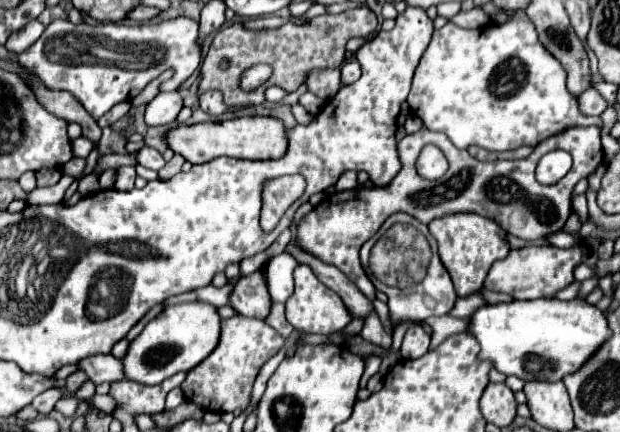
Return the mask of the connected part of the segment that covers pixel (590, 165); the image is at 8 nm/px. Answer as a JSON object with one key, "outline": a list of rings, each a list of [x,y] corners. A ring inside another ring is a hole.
{"outline":[[[574,126],[562,134],[556,134],[540,142],[534,148],[534,152],[524,160],[482,162],[474,158],[468,150],[458,150],[450,142],[450,138],[446,138],[446,134],[430,132],[426,128],[418,130],[416,134],[404,136],[398,142],[398,152],[400,152],[400,160],[404,168],[388,186],[382,186],[382,188],[358,186],[348,192],[336,192],[328,196],[320,206],[316,206],[300,222],[296,230],[298,246],[312,252],[324,262],[338,266],[370,300],[374,300],[376,288],[360,264],[360,248],[368,238],[372,238],[380,230],[382,222],[390,214],[404,212],[422,224],[430,224],[434,218],[442,218],[446,214],[474,212],[474,214],[494,220],[510,234],[516,234],[524,240],[538,240],[538,238],[544,238],[542,230],[558,232],[564,228],[572,212],[574,186],[582,178],[588,178],[604,160],[600,130],[596,126],[590,126],[590,128]],[[426,144],[438,146],[448,160],[448,170],[440,180],[424,180],[414,170],[414,162]],[[552,150],[566,150],[572,156],[574,164],[560,182],[552,186],[544,186],[536,180],[534,172],[536,172],[538,160]]]}

